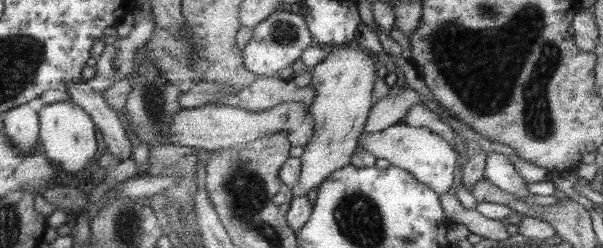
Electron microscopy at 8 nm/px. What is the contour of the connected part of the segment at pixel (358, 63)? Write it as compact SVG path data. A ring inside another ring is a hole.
M353 45L333 49L321 63L310 69L310 84L315 88L314 101L309 107L314 122L314 135L300 155L301 171L292 189L294 197L306 195L335 170L349 165L352 153L358 146L365 117L370 113L371 87L375 75L373 63L359 50L360 47L353 49Z

